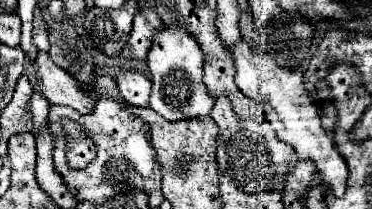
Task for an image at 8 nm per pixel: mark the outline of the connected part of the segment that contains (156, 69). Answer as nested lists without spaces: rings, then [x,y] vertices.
[[[164,24],[158,30],[158,34],[154,34],[152,46],[146,58],[148,68],[150,68],[150,78],[152,78],[150,108],[170,122],[208,116],[216,102],[206,92],[206,86],[202,82],[202,66],[204,66],[202,50],[198,42],[186,32],[188,30],[184,30],[184,26],[180,24],[170,24],[170,26]]]

